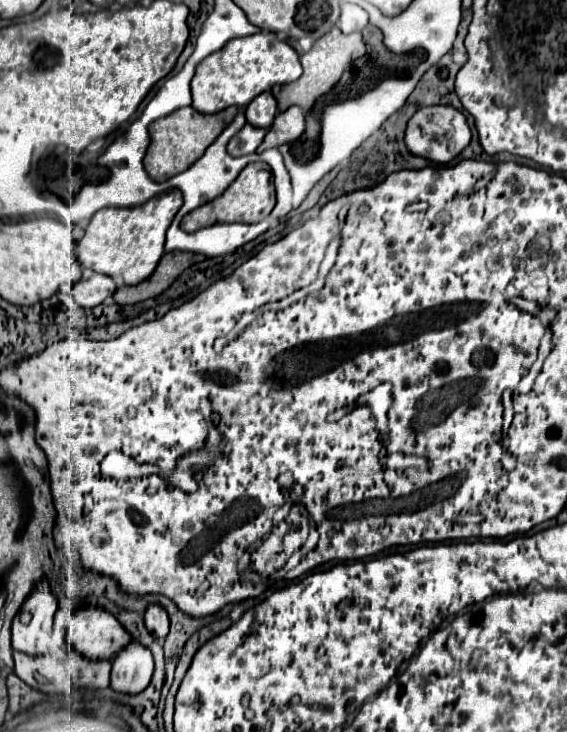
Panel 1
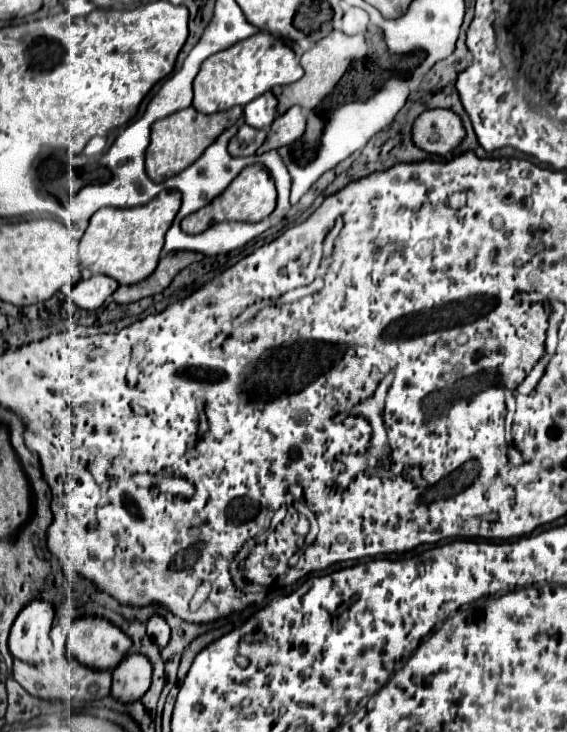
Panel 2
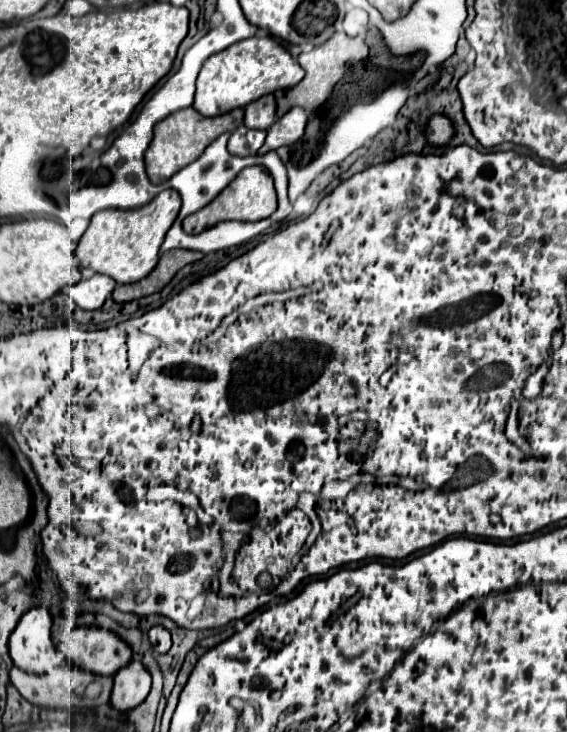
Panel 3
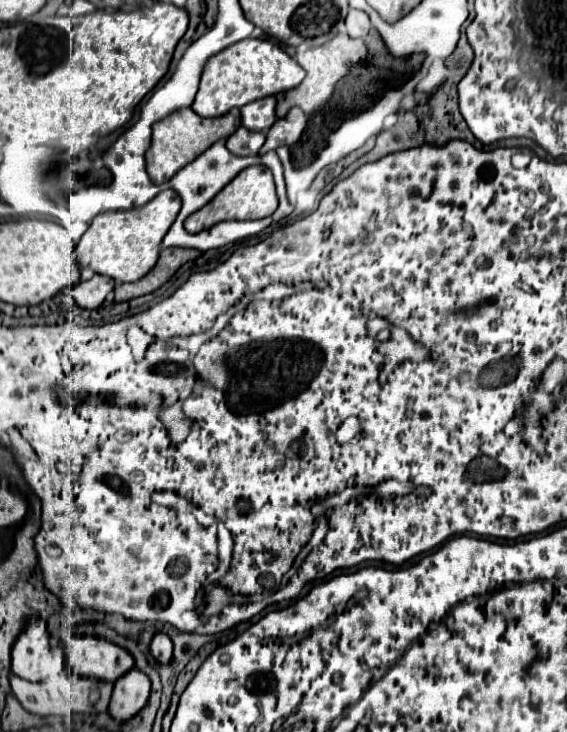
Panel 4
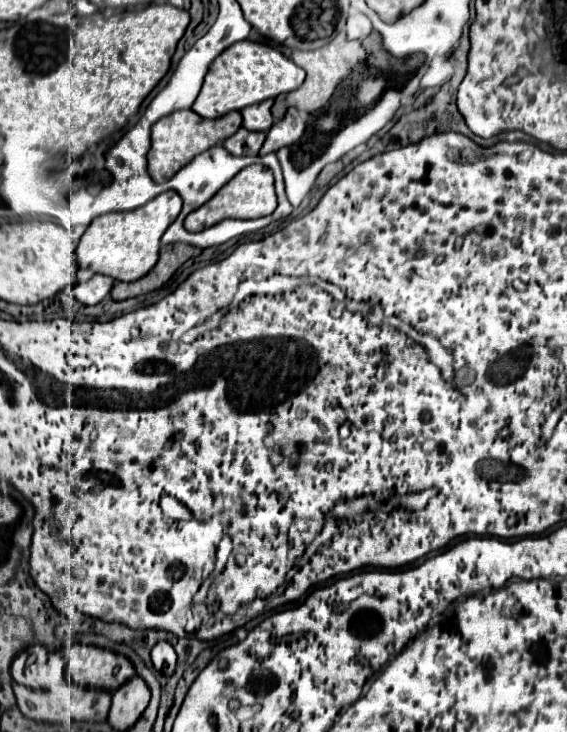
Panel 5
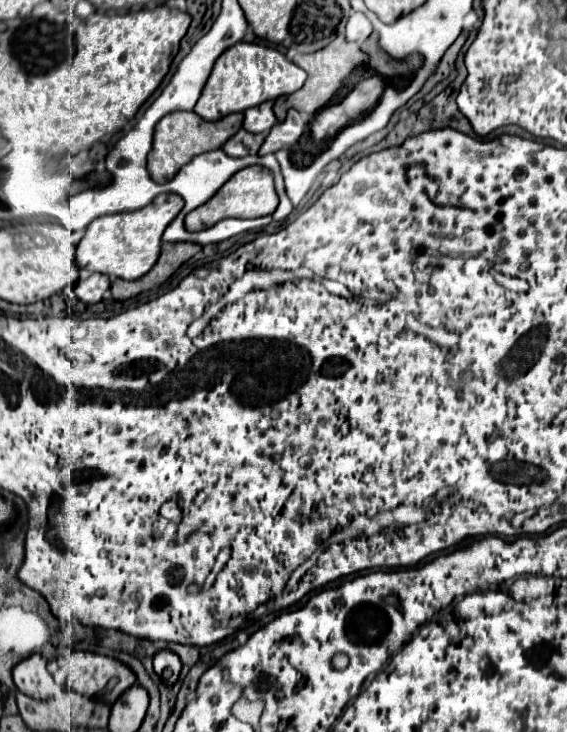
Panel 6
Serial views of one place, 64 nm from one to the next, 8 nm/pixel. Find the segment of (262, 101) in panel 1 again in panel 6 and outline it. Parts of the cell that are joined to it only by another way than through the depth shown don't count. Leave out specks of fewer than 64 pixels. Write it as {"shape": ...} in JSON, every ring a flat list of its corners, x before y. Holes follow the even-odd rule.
{"shape":[[262,102,262,106,254,106,254,110,246,110,244,112,244,128,252,134,268,132,276,124,272,104,274,102]]}

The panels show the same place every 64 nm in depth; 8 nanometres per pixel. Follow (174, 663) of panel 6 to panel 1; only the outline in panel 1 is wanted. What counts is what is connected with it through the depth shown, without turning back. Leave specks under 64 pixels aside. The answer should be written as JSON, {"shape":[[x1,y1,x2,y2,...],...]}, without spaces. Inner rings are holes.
{"shape":[[150,604,144,612,144,622,150,634,154,634,158,640,164,640,168,634,168,614,160,604]]}

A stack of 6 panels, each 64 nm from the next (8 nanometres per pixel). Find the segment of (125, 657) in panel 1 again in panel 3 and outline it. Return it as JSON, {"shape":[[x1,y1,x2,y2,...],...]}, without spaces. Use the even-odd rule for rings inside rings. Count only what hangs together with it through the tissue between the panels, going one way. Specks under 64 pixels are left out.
{"shape":[[130,662,114,674,114,688,110,704,118,710,136,708,150,692,150,672,142,662]]}

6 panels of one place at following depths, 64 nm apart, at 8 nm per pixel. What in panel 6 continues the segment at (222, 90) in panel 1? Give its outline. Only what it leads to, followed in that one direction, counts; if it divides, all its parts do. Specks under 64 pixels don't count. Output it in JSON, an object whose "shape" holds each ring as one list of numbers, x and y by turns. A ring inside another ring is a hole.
{"shape":[[238,42,230,50,222,52,216,60,212,74,202,90,200,100,194,106,194,112,204,120,218,120,232,112,244,112,246,108,258,106,266,100,276,100,278,96,292,94,304,86,306,72,290,62,276,48,262,44]]}

